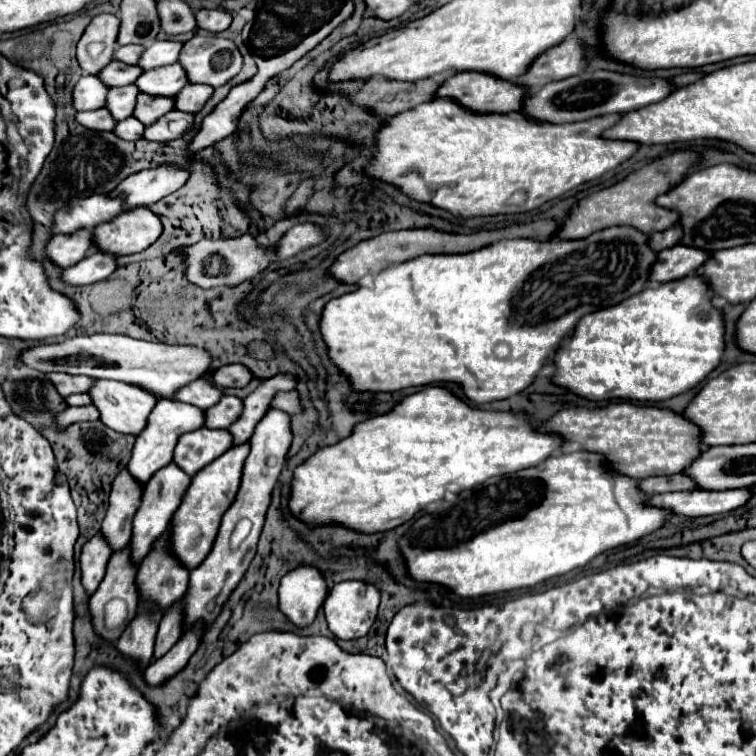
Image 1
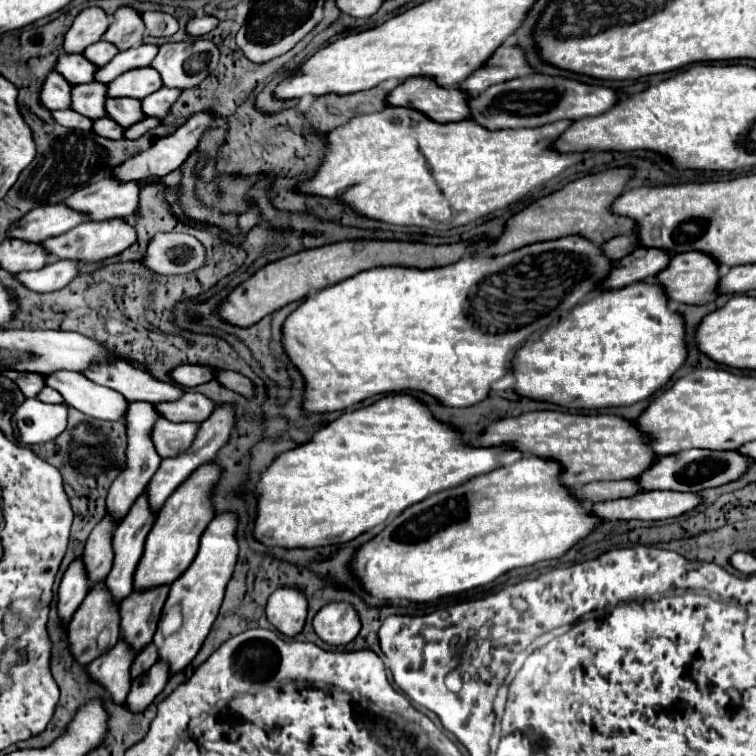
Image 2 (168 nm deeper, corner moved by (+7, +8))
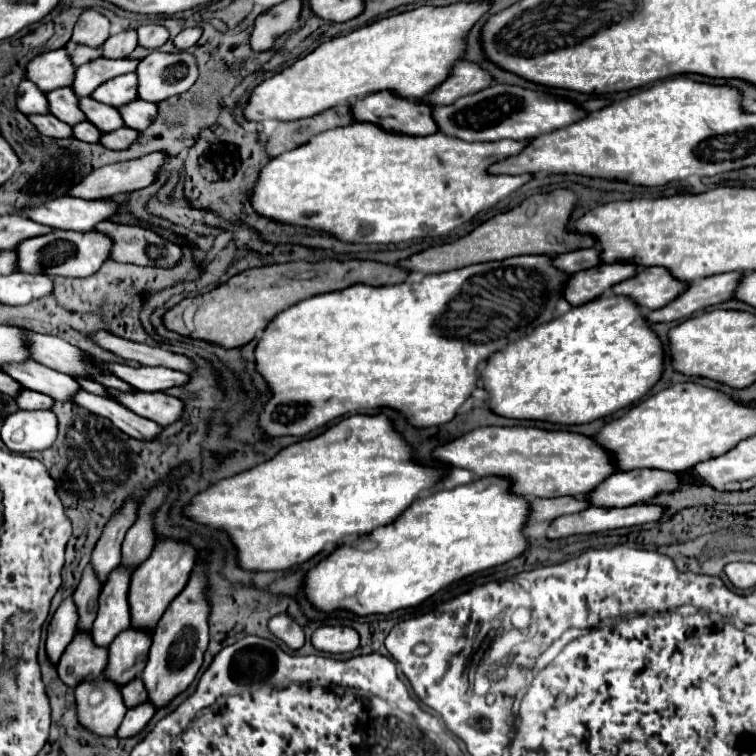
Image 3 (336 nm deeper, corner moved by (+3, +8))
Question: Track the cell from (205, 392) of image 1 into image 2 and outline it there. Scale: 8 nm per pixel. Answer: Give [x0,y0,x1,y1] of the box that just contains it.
[84,360,184,404]

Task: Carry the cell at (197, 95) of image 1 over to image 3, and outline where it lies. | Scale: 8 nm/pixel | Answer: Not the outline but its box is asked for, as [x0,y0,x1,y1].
[118,100,156,132]

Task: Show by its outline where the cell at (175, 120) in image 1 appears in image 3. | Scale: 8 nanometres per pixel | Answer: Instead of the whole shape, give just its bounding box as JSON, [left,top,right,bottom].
[102,128,138,150]

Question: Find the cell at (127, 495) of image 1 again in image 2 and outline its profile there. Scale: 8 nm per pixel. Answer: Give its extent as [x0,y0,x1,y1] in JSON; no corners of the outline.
[84,516,118,584]

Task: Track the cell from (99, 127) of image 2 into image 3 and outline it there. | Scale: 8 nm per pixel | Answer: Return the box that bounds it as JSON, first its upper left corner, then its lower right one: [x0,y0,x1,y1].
[74,120,100,142]

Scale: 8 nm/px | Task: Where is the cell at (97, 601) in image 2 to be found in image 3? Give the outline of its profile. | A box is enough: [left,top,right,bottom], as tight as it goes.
[56,632,106,688]

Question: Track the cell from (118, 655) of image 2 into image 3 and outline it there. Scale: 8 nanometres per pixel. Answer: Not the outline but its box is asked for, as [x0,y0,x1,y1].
[76,680,126,736]

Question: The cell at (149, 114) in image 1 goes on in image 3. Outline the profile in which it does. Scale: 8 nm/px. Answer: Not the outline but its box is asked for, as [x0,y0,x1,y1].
[78,96,124,132]

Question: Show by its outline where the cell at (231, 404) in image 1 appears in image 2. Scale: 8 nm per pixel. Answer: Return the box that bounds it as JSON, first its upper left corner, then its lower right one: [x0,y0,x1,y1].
[156,392,216,422]

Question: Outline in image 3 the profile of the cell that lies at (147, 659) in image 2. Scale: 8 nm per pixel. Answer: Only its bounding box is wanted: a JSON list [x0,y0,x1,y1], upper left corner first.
[120,678,146,708]

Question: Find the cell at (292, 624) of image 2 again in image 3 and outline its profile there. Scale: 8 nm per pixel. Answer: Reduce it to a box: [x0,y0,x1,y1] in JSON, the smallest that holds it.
[268,614,304,650]

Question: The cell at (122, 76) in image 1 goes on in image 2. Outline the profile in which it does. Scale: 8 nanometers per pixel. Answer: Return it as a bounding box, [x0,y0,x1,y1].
[56,54,98,84]

